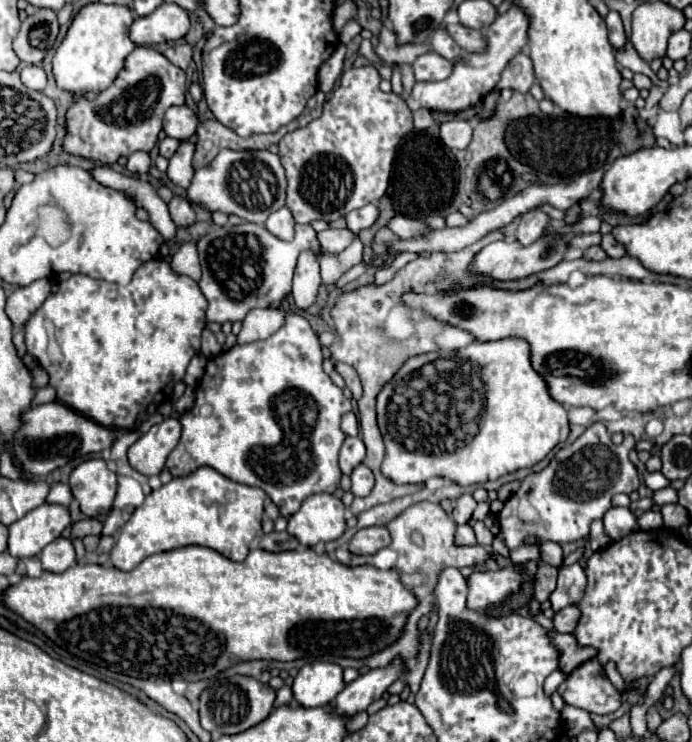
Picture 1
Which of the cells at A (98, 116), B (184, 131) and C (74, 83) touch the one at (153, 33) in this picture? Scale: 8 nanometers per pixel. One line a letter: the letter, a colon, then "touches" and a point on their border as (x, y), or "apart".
A: touches (146, 44)
B: apart
C: touches (128, 32)

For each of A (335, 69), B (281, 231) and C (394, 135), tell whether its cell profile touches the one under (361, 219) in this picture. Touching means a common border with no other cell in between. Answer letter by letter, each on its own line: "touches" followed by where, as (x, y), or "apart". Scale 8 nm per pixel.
A: apart
B: apart
C: touches (359, 208)

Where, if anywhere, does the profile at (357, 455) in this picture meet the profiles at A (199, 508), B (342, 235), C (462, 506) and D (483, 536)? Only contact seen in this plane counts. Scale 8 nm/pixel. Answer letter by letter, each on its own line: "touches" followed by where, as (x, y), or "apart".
A: apart
B: apart
C: apart
D: apart

